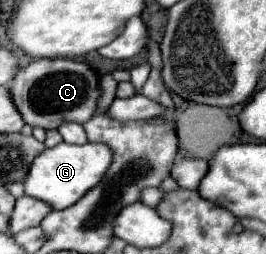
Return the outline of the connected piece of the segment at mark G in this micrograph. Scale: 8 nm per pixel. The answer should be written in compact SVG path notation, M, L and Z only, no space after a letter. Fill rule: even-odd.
M62 142L54 148L46 148L34 160L30 174L26 176L24 188L28 196L48 202L54 210L64 210L76 204L90 188L94 188L102 180L102 176L108 172L110 164L112 164L112 150L106 144L86 142L82 146L74 146L74 144Z

